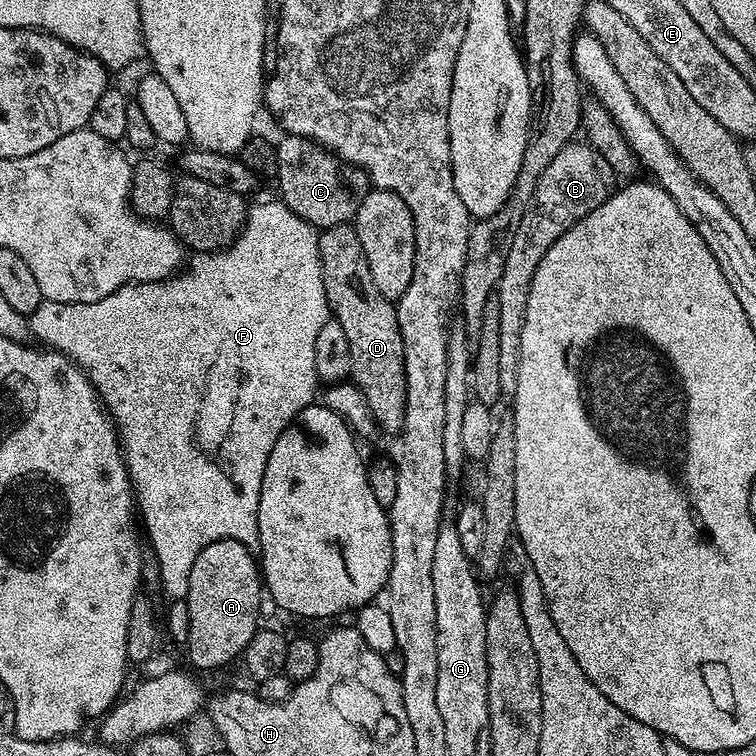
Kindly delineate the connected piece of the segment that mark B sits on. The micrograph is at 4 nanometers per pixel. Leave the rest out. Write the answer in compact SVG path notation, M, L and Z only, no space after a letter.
M573 142L563 148L550 166L546 166L546 171L538 178L538 190L536 198L532 201L532 207L522 218L522 226L518 226L518 234L514 234L514 242L510 246L510 254L506 254L506 266L502 266L502 278L496 283L494 289L494 298L498 301L499 310L499 328L498 328L498 362L501 366L502 393L505 397L515 397L516 387L518 386L518 362L520 361L520 351L522 350L522 326L526 322L526 302L530 299L530 284L534 282L534 270L538 262L562 238L562 234L569 232L577 222L586 218L606 198L610 198L614 189L617 187L618 177L612 171L610 162L602 158L598 149L592 147L587 142Z

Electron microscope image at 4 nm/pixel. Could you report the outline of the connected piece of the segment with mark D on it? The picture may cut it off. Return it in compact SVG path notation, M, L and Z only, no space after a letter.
M351 223L323 229L319 233L319 238L320 283L328 299L331 315L342 326L342 330L346 330L346 339L350 341L351 383L355 384L358 390L362 390L377 429L381 433L383 431L392 432L392 434L399 433L404 427L404 411L406 410L406 370L404 369L402 330L398 330L396 305L379 292L378 286L374 286L374 278L370 275L370 266L362 250L362 242L358 242L358 234Z

